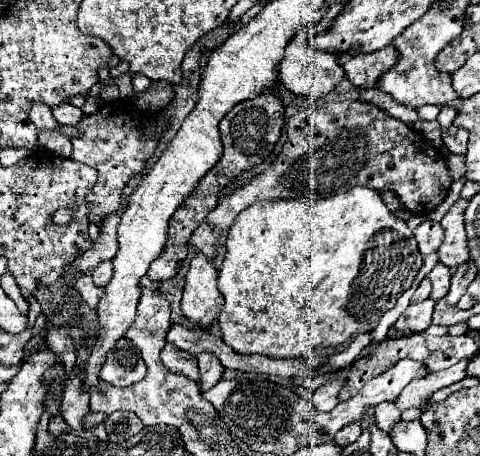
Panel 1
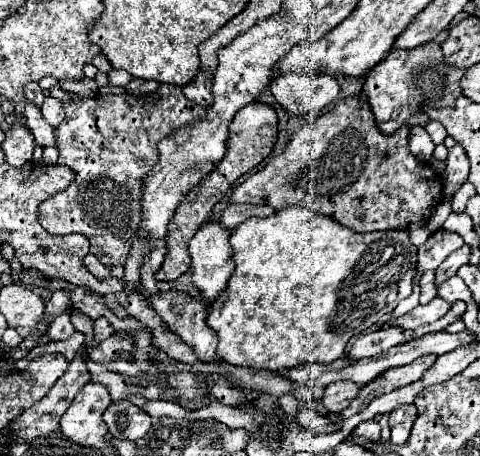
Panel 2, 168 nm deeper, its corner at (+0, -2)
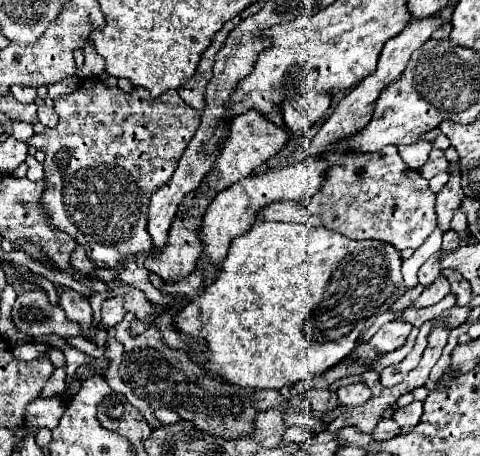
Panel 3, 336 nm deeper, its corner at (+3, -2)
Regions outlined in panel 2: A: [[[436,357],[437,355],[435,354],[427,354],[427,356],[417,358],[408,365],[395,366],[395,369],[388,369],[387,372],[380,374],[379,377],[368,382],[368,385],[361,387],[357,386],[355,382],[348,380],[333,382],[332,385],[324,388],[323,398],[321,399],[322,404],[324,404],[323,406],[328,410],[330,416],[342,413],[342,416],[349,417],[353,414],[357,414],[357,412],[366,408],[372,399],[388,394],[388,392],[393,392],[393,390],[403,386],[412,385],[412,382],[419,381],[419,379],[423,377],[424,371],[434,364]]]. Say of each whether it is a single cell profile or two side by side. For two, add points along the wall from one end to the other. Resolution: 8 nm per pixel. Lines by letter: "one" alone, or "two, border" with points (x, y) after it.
A: two, border (360, 387), (358, 393), (340, 412)

